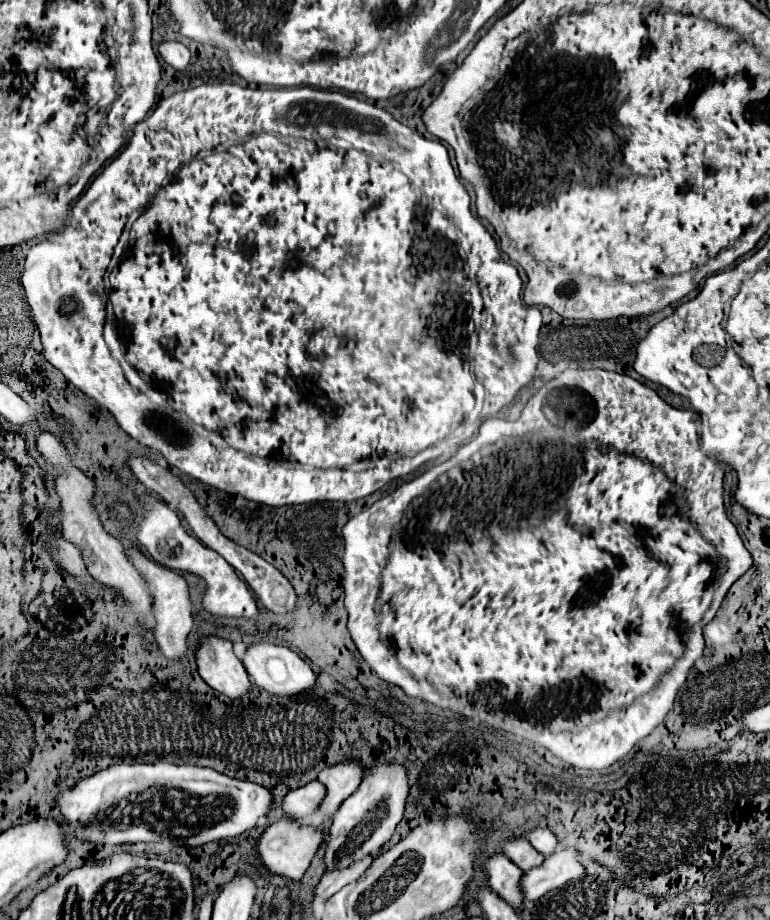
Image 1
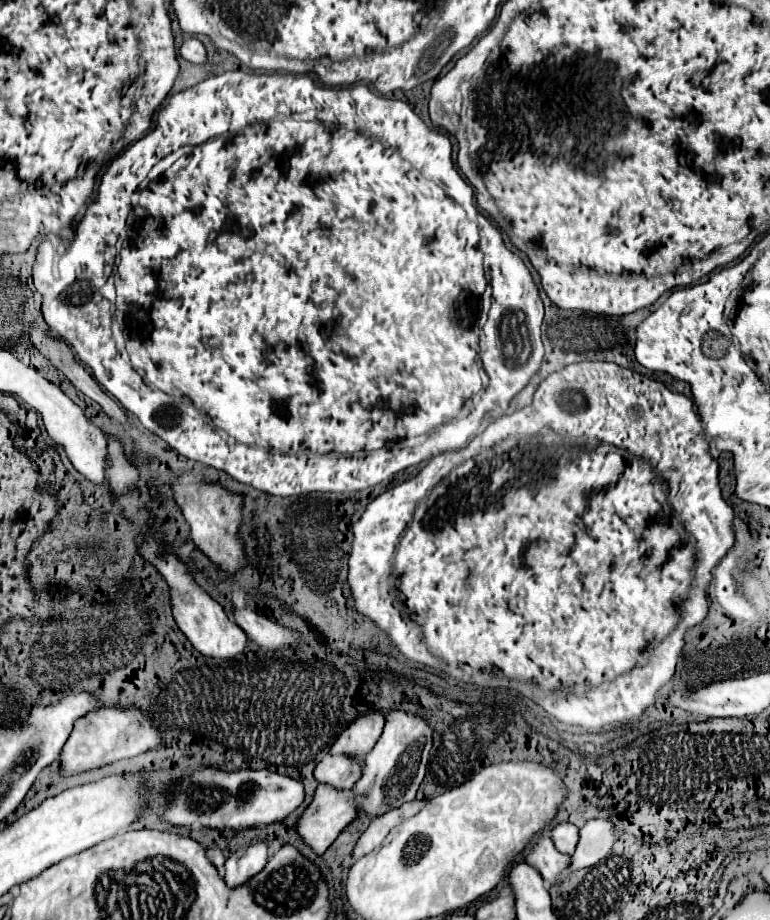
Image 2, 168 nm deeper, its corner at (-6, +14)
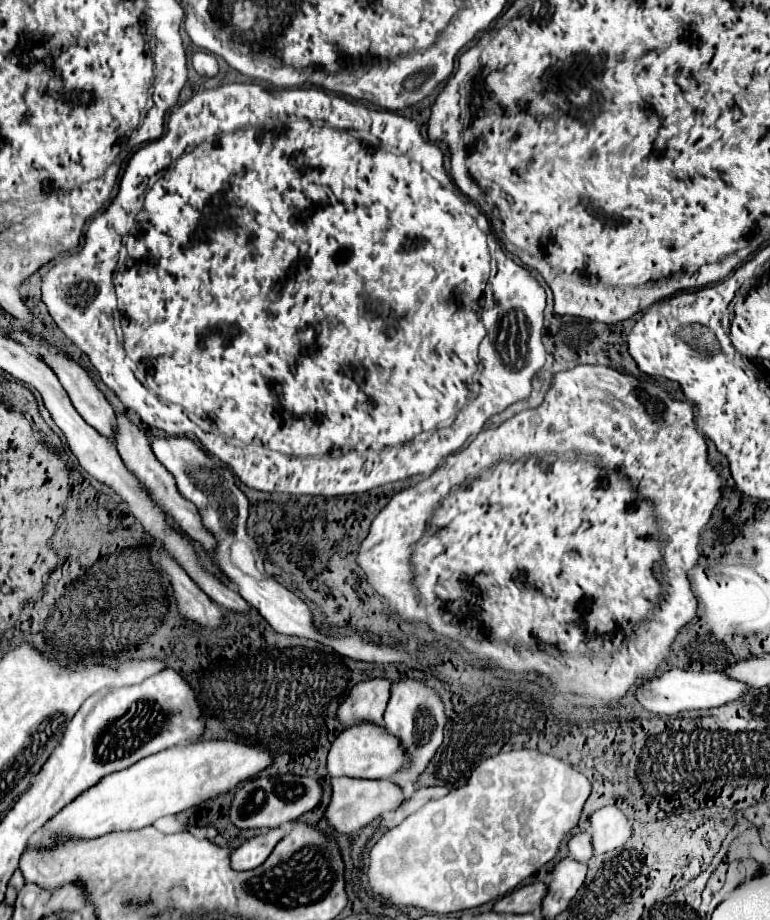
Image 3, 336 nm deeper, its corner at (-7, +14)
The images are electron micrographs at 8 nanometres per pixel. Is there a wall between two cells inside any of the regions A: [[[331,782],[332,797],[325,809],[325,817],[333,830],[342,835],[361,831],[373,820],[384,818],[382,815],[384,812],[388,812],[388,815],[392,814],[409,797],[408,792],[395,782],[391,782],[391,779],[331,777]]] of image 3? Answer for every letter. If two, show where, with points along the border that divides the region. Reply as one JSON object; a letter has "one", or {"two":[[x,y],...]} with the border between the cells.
{"A":"one"}

